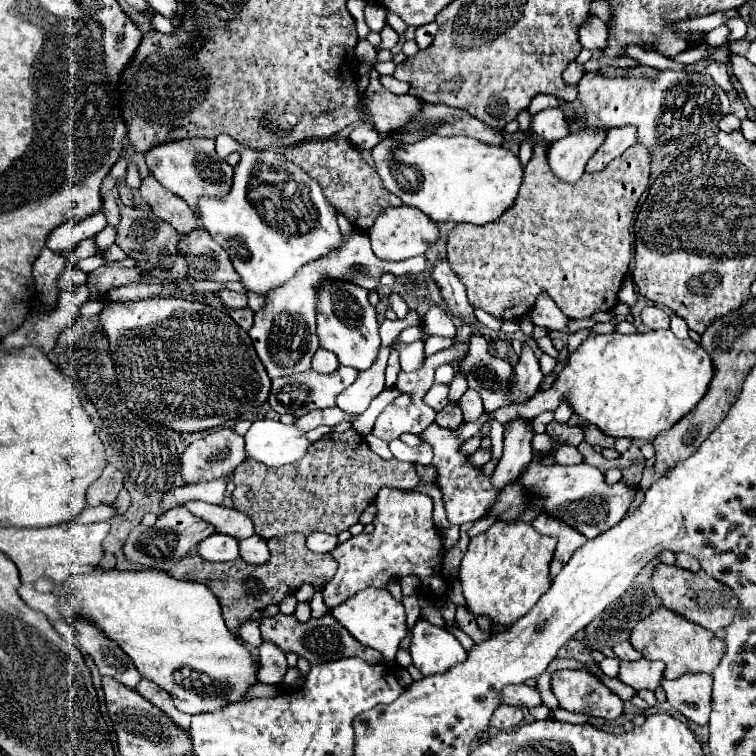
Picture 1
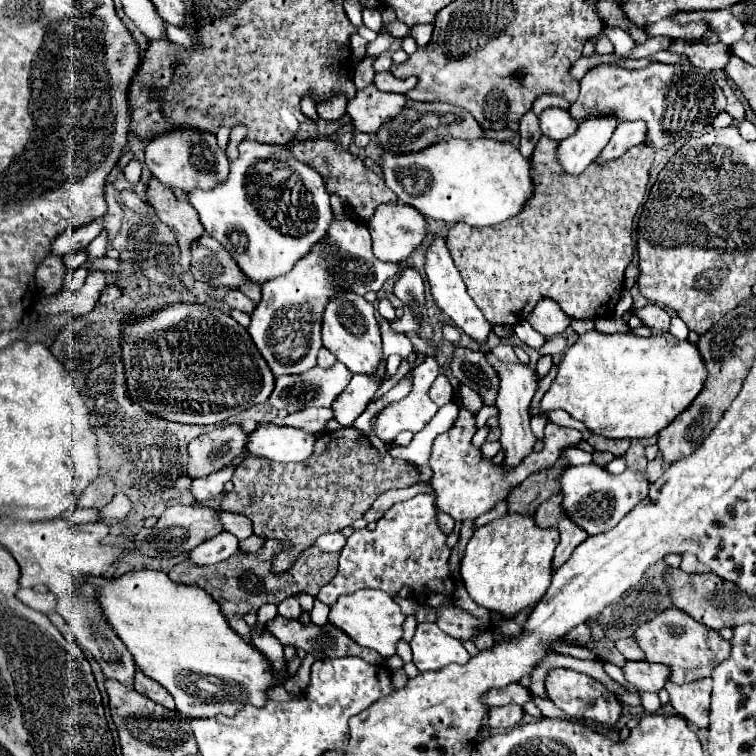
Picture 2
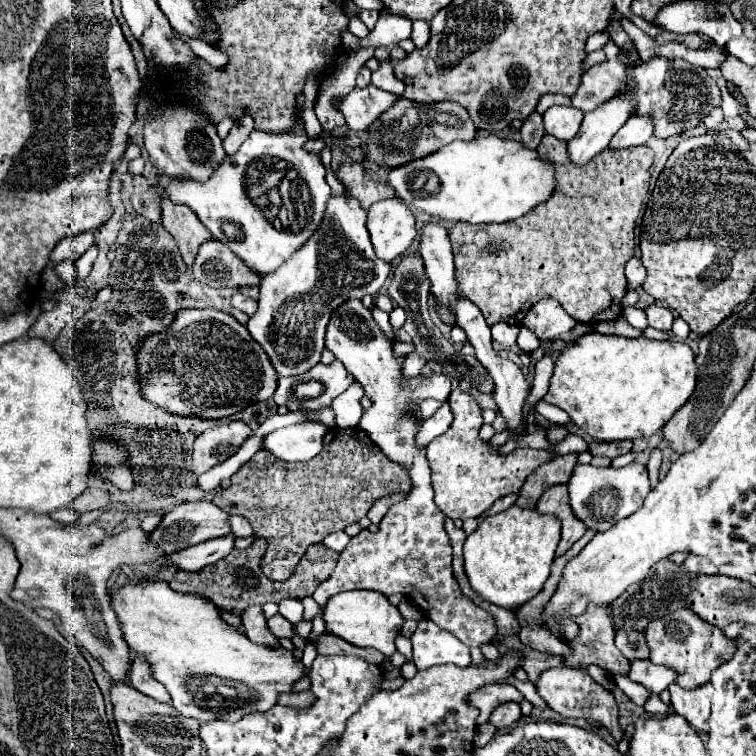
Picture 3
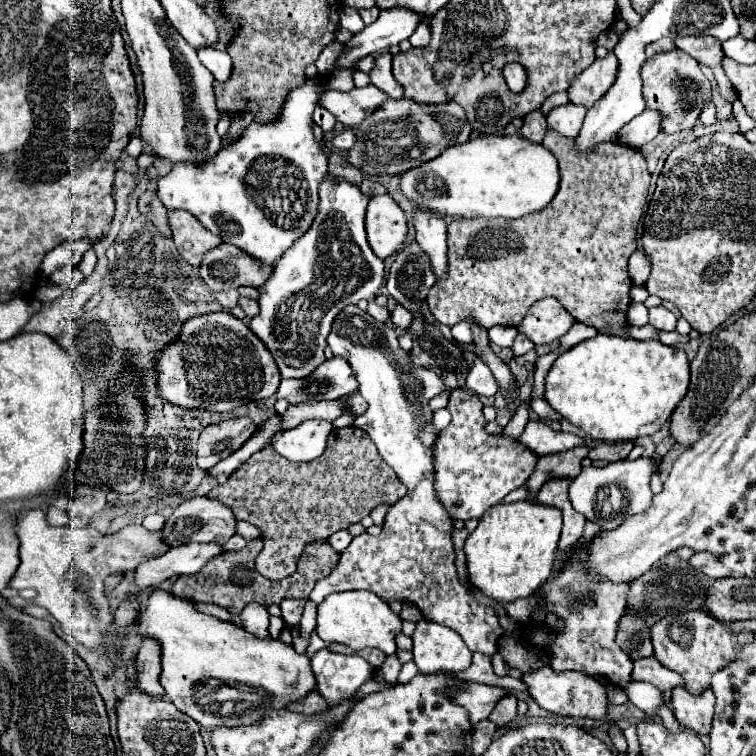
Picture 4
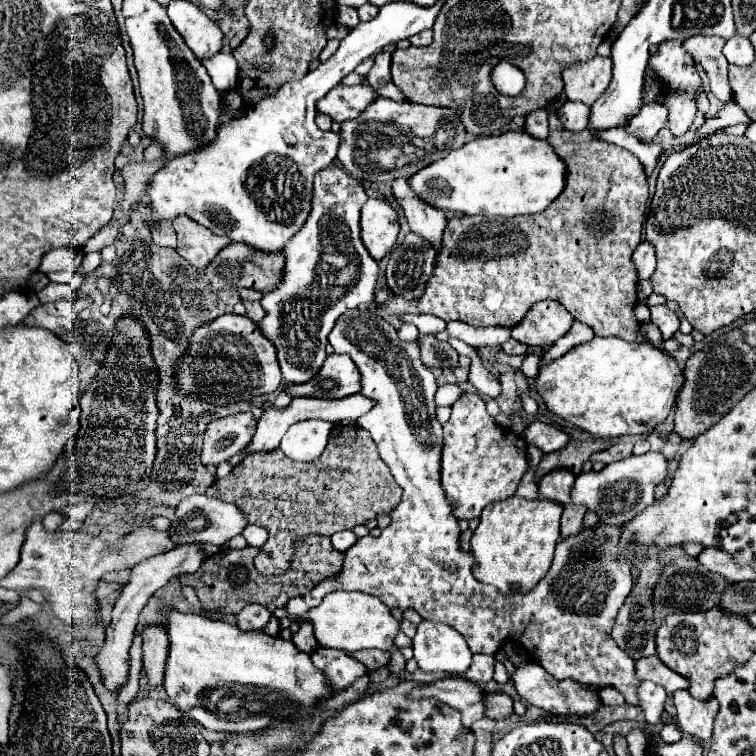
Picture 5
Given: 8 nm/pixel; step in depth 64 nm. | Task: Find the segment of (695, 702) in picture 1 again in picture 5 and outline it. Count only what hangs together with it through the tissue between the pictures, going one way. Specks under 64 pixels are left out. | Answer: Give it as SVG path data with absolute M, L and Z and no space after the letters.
M688 690L674 692L674 706L678 710L676 720L682 732L704 742L712 736L712 722L718 712L718 700L710 696L708 700L698 700L688 694Z

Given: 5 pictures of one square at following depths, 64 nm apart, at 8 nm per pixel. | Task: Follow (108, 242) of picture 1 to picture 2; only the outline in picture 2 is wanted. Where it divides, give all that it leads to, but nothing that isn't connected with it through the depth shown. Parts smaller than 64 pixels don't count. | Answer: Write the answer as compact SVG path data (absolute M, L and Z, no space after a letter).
M102 230L102 232L88 244L88 258L104 256L106 250L108 250L108 232Z

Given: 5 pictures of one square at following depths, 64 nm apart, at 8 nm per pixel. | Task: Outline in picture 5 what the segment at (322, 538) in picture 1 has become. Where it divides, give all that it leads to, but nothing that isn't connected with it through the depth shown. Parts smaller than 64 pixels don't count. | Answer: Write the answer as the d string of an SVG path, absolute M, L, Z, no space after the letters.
M342 530L342 532L336 532L332 538L332 546L340 552L346 552L354 542L356 542L356 534L352 530Z

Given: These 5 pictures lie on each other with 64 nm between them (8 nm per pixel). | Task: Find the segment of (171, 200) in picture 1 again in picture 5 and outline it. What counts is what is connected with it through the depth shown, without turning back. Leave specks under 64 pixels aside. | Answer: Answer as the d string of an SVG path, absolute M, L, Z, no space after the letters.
M184 214L176 216L172 224L178 236L176 250L184 260L188 260L192 266L200 270L206 268L206 264L216 256L216 252L220 252L226 244L230 244L228 238L208 232L204 226L196 224L192 218Z

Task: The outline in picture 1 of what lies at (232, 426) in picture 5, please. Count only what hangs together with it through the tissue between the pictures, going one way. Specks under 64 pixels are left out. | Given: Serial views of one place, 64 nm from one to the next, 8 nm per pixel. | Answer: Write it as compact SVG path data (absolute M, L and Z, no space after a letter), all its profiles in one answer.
M222 428L192 442L184 450L182 478L186 484L228 478L244 462L244 458L244 438L232 428Z

